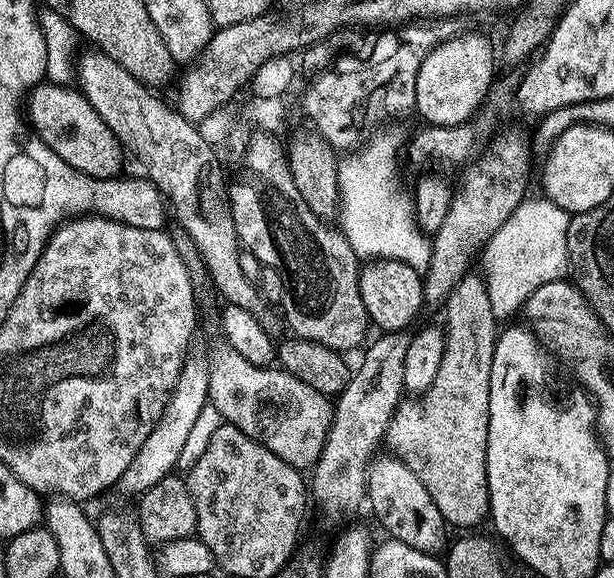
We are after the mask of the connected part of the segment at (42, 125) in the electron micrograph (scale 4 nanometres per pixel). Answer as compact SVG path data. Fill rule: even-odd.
M52 83L36 86L27 97L27 121L31 129L33 124L32 132L44 145L51 147L51 151L55 151L59 159L63 159L80 173L107 178L114 176L121 165L122 146L111 127L107 127L107 123L97 114L95 107L91 107L80 88Z

